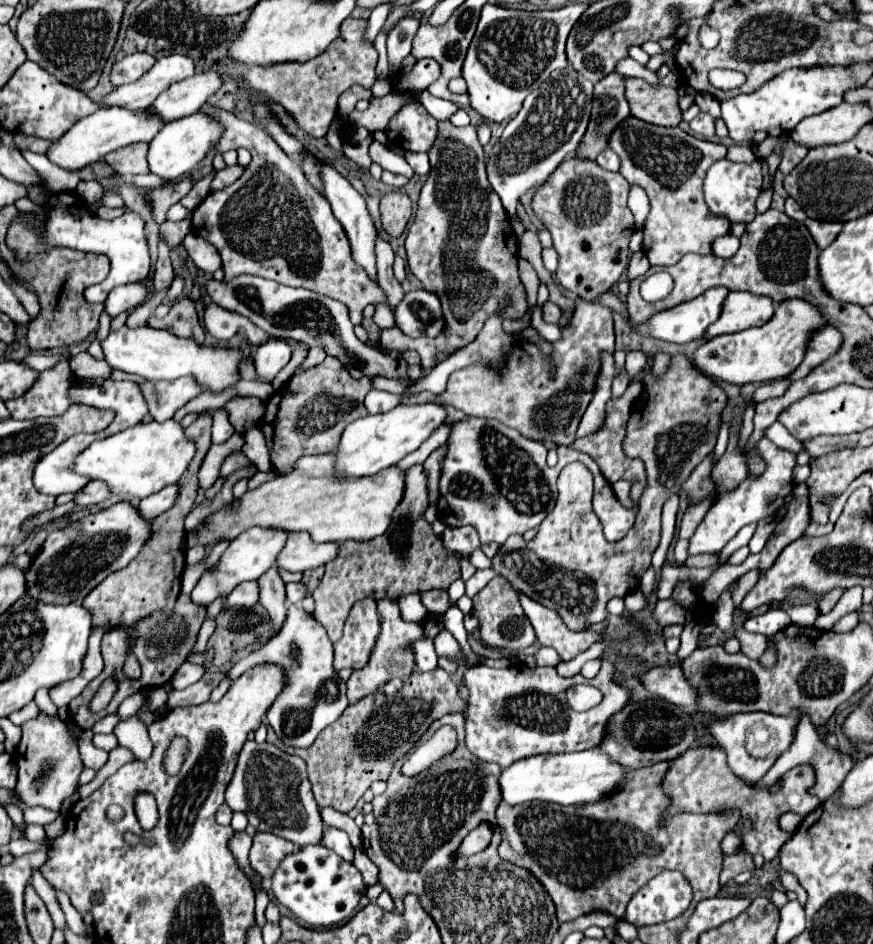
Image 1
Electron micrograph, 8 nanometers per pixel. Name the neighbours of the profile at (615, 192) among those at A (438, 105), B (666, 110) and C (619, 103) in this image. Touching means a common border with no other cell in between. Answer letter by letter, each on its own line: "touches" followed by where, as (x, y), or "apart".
A: apart
B: apart
C: touches (585, 156)

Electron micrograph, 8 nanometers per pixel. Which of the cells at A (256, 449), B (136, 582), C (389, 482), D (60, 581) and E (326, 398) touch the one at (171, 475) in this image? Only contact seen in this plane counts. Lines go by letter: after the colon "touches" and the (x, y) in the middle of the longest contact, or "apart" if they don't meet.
A: apart
B: touches (194, 454)
C: apart
D: touches (131, 500)
E: apart

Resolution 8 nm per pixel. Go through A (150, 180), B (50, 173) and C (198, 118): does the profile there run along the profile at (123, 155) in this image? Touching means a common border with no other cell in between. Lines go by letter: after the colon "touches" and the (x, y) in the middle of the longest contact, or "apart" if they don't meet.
A: touches (139, 174)
B: apart
C: touches (146, 158)

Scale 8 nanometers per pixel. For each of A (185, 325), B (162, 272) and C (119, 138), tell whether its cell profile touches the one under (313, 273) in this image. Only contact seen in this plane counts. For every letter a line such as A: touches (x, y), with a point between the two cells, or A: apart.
A: apart
B: apart
C: apart

